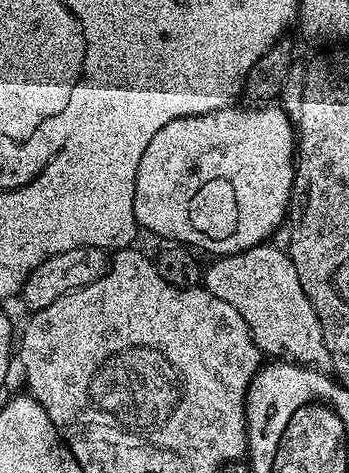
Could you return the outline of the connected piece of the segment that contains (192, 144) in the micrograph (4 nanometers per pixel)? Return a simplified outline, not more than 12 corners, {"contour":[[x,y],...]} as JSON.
{"contour":[[278,104],[184,116],[136,168],[139,227],[210,256],[288,218]]}

